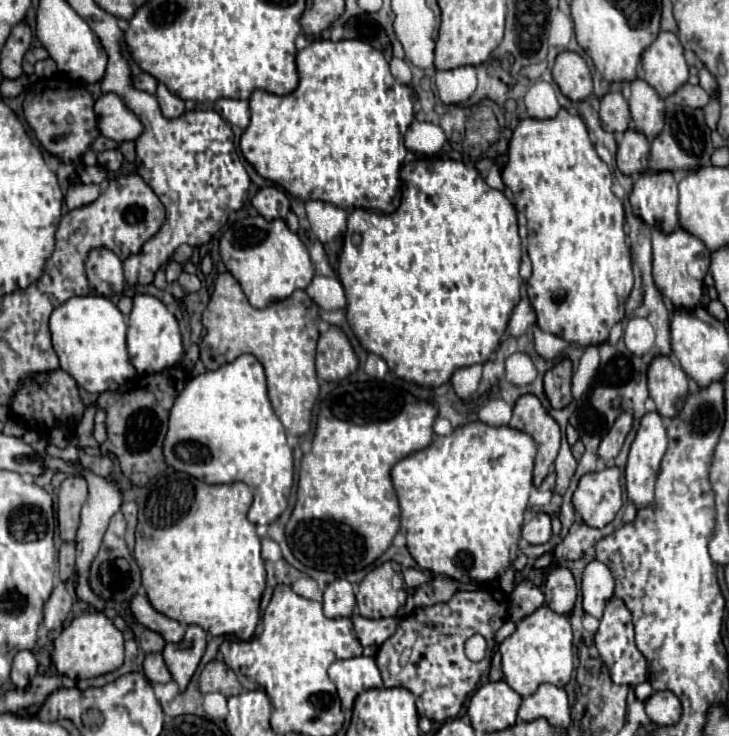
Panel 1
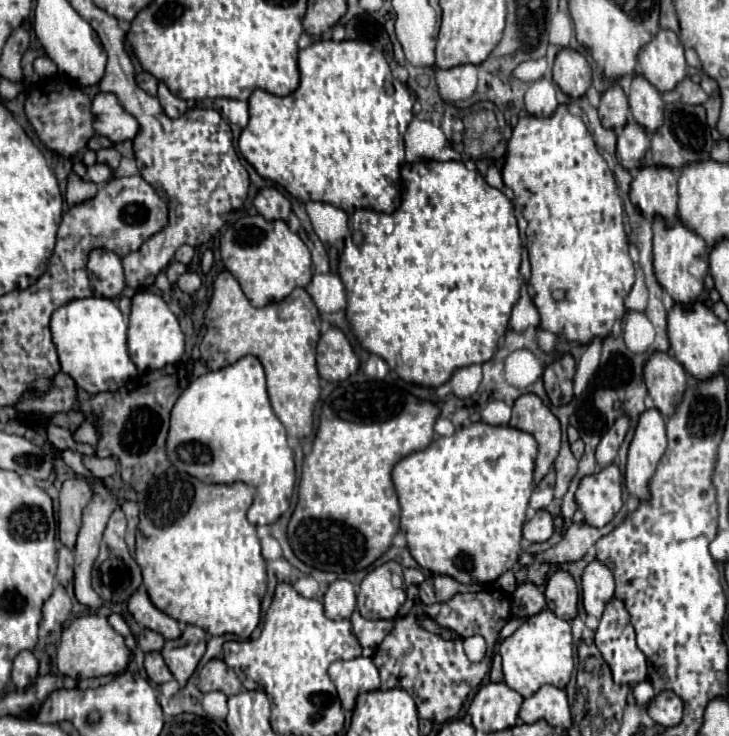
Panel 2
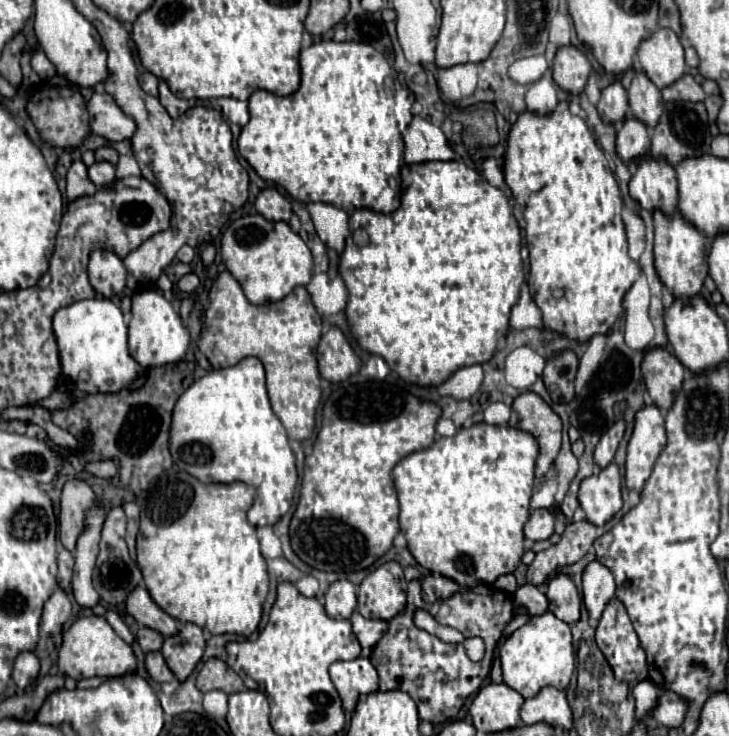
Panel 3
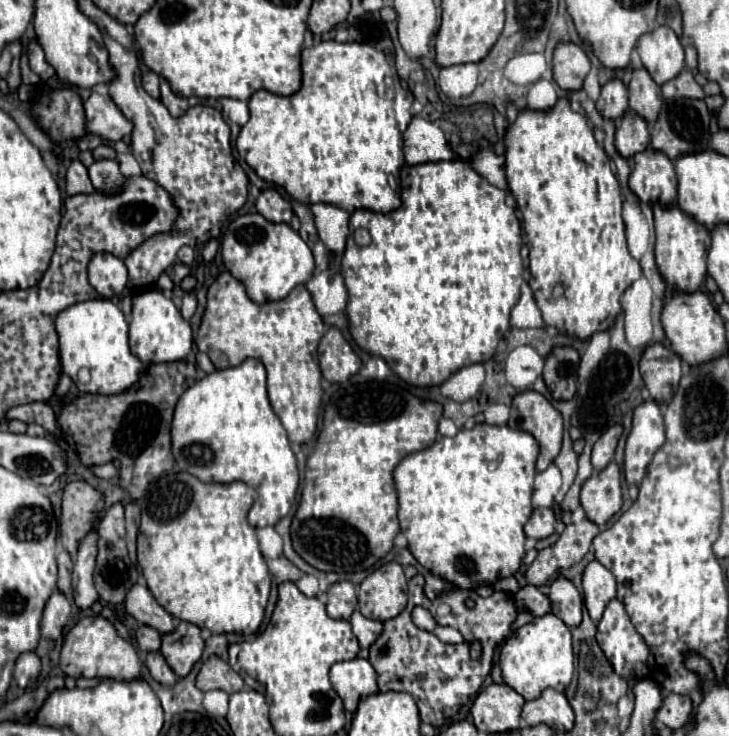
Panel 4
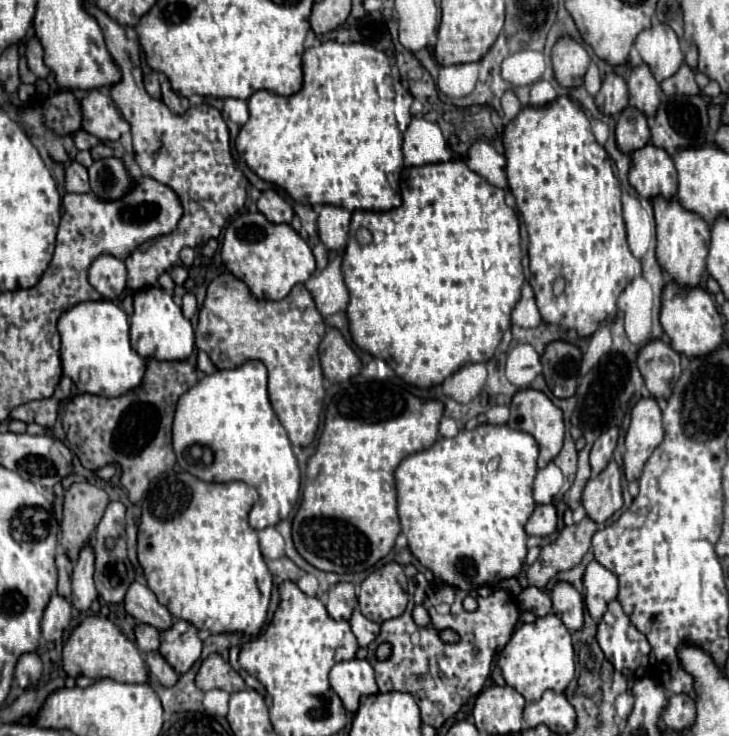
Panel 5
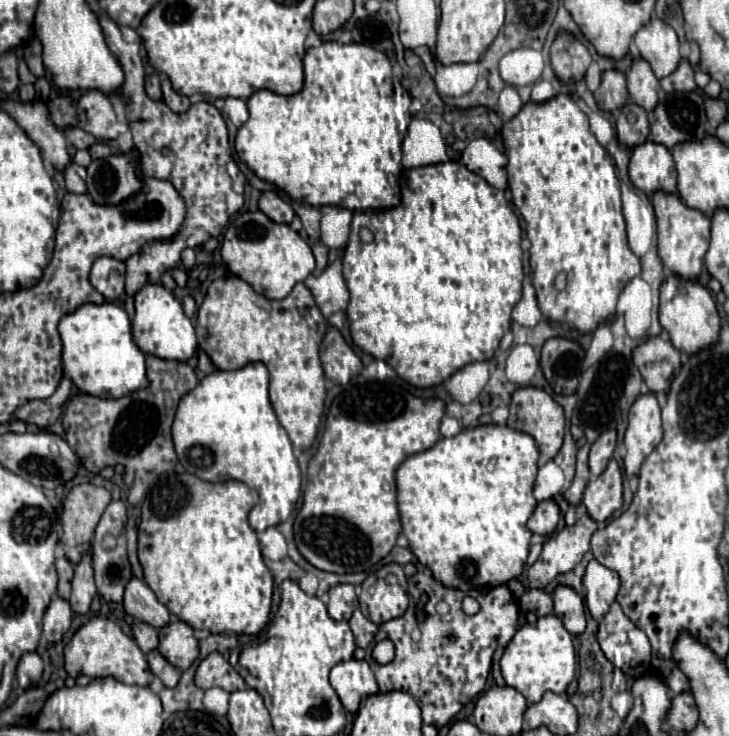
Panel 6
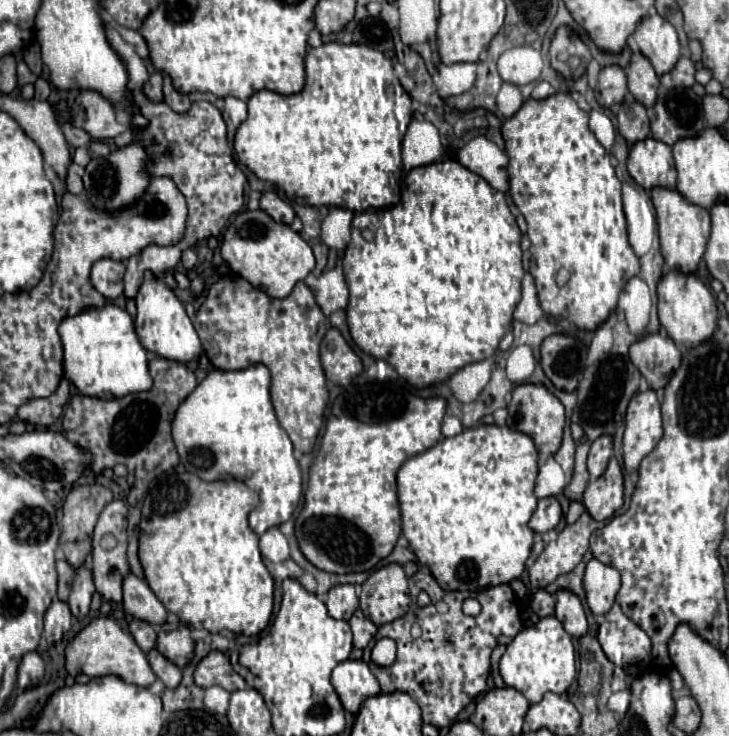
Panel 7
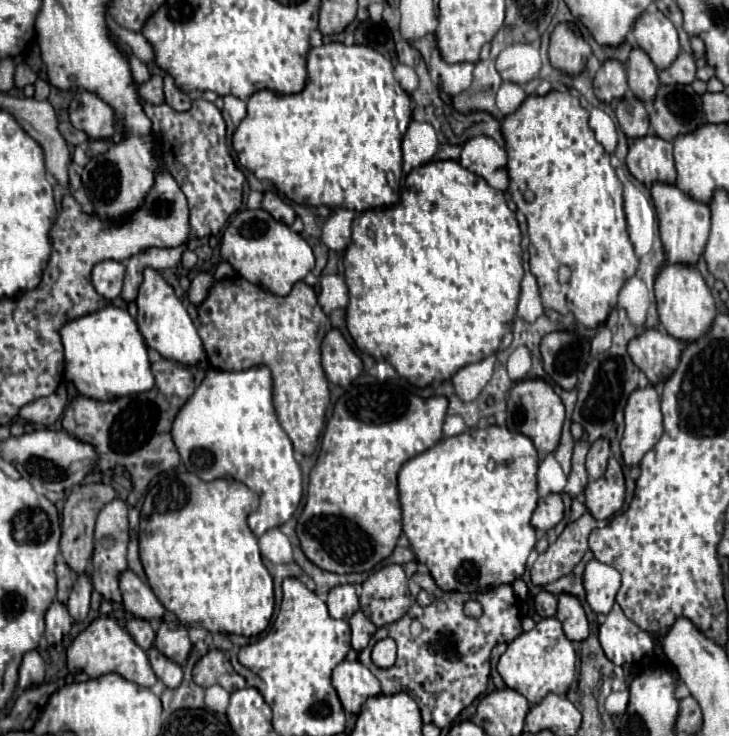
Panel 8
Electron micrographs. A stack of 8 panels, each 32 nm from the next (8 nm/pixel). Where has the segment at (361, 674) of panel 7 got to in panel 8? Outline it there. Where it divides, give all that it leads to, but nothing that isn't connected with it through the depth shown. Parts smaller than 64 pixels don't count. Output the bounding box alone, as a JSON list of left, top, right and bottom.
[332,662,380,714]

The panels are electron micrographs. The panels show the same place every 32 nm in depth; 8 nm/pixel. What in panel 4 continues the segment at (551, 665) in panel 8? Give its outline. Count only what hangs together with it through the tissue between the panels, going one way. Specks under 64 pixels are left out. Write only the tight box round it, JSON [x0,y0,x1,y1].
[500,614,574,700]

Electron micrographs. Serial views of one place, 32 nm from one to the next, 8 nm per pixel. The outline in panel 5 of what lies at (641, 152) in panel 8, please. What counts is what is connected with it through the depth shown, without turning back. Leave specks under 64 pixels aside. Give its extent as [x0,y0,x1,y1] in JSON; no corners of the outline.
[630,144,676,200]

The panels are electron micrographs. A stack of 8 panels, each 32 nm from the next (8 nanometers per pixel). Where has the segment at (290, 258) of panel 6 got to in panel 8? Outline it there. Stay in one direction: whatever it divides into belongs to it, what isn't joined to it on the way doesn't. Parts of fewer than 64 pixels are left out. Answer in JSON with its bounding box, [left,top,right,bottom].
[220,210,314,296]

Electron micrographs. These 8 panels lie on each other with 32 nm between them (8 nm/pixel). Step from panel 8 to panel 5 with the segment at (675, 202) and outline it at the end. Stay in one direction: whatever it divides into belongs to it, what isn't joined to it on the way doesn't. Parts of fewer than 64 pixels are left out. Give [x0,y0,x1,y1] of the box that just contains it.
[654,198,710,286]

